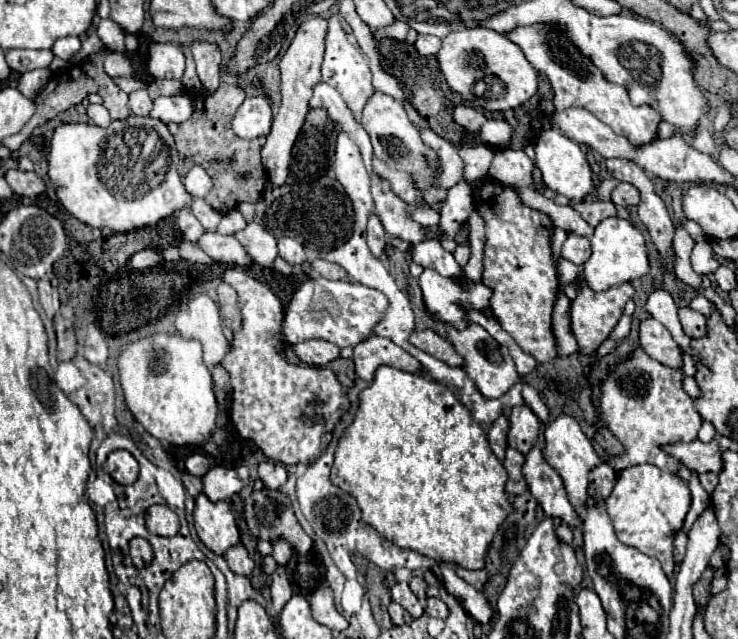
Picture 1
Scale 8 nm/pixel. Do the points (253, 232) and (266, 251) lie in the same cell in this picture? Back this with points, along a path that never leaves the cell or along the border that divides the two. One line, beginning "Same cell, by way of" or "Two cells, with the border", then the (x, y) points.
Same cell, by way of (264, 241)

